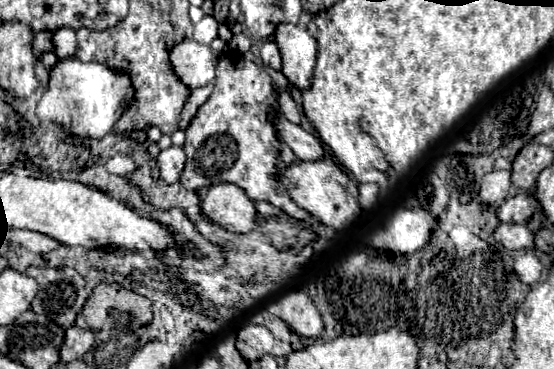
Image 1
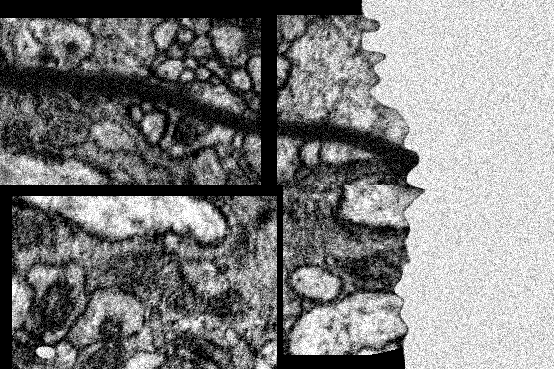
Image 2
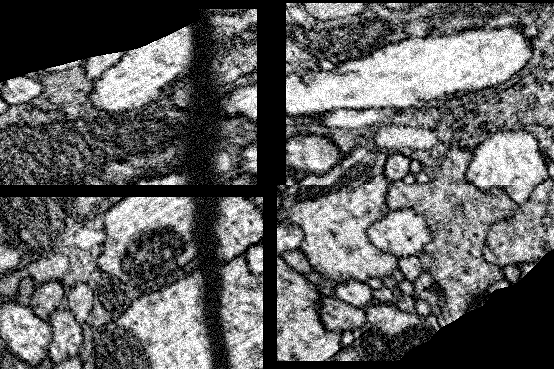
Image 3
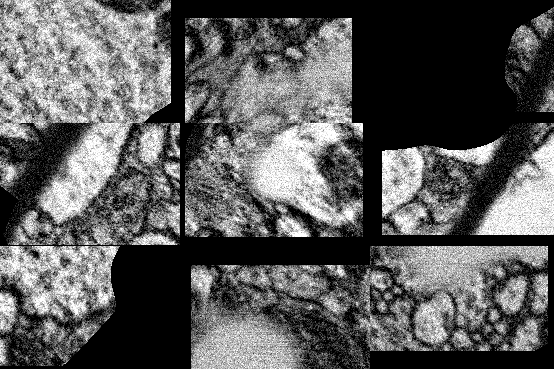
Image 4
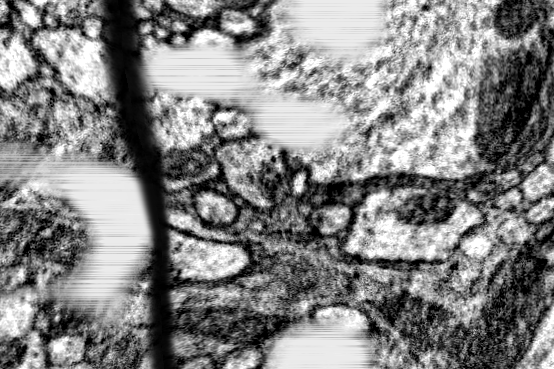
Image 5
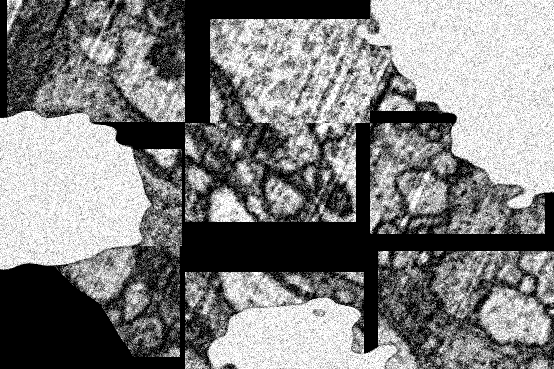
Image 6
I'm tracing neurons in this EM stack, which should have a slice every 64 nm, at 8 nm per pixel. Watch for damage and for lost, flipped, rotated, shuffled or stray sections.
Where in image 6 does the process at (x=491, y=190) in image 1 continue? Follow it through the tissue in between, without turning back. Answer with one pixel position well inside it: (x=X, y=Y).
(x=133, y=4)

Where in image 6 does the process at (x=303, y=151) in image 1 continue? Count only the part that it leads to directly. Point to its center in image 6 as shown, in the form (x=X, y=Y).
(x=326, y=126)

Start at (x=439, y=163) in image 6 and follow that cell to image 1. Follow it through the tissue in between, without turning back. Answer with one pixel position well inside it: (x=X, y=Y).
(x=206, y=29)

